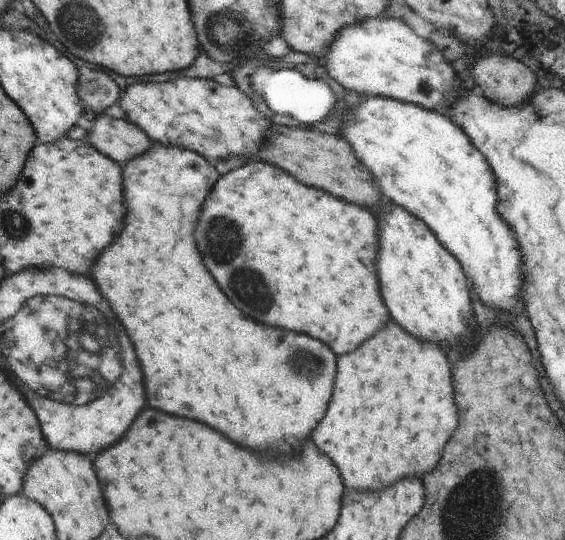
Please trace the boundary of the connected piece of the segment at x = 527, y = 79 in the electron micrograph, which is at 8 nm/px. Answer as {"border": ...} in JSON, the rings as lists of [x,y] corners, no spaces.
{"border":[[[490,53],[478,56],[472,64],[471,74],[478,88],[490,102],[500,106],[520,106],[534,96],[540,82],[536,74],[522,62]]]}

